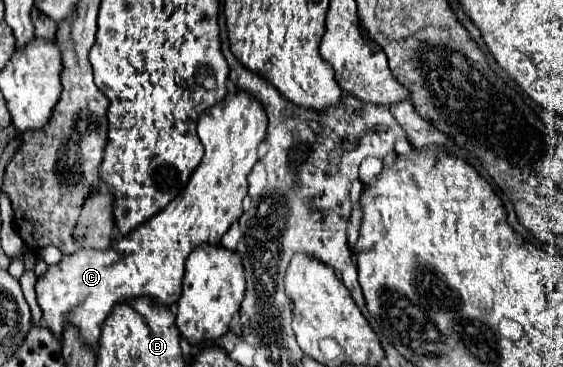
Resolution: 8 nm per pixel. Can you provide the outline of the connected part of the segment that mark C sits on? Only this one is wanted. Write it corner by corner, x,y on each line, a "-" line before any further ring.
239,90
231,92
219,104
211,106
209,110
205,110
199,116
197,134
205,146
205,156
203,156
201,164
195,168
195,172
191,174
187,188
175,200
171,200
167,204
167,208
163,208
157,216
153,216
151,220
147,220
145,224
141,224
139,228
129,232
127,236
121,236
119,240
115,240
113,248
109,248
105,252
81,248
73,254
63,254
59,264
49,266
47,272
37,278
37,284
35,284
37,304
43,312
43,322
51,328
51,332
55,336
61,338
63,326
67,322
73,322
79,328
85,344
95,346
101,336
103,320
107,318
107,314
111,314
115,304
135,298
135,296
151,296
159,304
167,304
167,306
179,302
185,260
191,254
191,250
203,242
219,244
221,236
229,230
229,226
239,220
239,216
243,212
241,202
247,196
247,186
249,186
247,176
253,170
255,162
259,160
257,148
265,140
265,134
267,134
265,108
249,92
239,92

